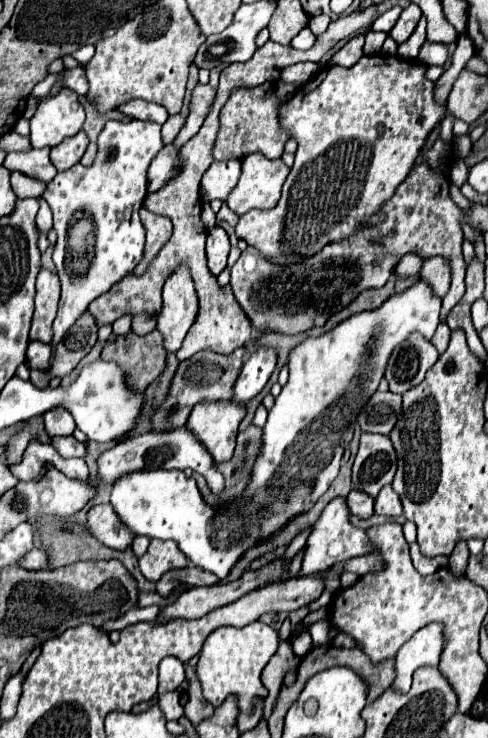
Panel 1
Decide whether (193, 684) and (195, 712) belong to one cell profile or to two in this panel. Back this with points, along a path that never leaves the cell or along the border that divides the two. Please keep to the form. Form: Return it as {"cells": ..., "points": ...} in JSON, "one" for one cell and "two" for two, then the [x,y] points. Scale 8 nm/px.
{"cells":"one","points":[[193,698]]}

